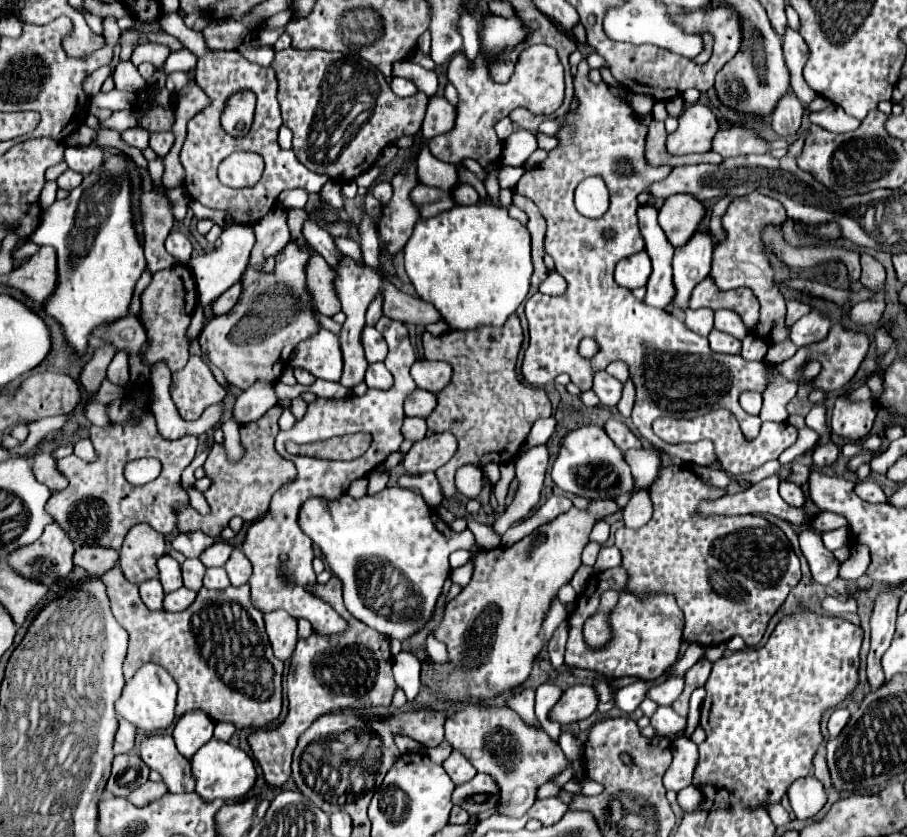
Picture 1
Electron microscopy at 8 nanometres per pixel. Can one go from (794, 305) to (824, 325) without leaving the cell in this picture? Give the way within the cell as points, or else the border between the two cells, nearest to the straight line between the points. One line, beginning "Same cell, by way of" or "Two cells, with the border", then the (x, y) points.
Two cells, with the border (789, 330), (792, 328), (792, 325), (794, 325), (794, 323), (798, 321), (798, 319), (801, 319), (804, 315), (807, 315), (811, 310)

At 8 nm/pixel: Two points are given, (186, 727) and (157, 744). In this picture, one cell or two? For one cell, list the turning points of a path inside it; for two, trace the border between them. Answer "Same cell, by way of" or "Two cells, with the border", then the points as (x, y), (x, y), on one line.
Two cells, with the border (171, 733), (172, 737), (174, 738), (176, 747), (178, 748), (178, 751), (188, 761), (191, 761)

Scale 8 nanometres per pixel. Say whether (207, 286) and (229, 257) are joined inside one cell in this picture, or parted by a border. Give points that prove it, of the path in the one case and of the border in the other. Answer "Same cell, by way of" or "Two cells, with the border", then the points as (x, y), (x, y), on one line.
Same cell, by way of (218, 270)

